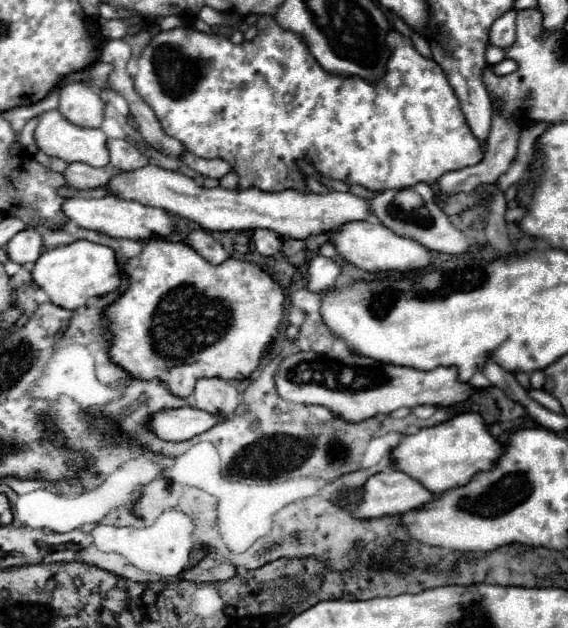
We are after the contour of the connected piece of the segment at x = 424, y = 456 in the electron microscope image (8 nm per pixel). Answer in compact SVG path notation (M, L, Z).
M461 413L435 427L403 435L399 445L391 451L391 459L393 469L409 473L409 477L417 477L417 481L421 481L425 489L439 495L447 489L465 485L475 473L491 469L497 463L501 449L503 445L489 435L487 425L479 413Z

